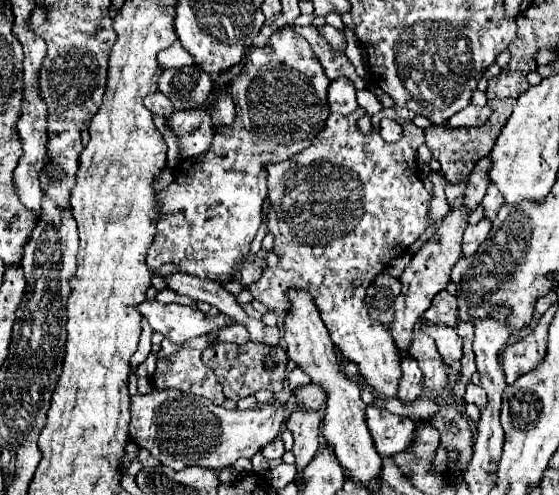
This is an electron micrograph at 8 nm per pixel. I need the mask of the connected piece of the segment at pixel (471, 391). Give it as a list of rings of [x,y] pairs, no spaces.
[[[473,382],[467,386],[467,396],[465,396],[465,402],[473,402],[477,404],[481,410],[483,406],[487,404],[487,396],[485,396],[485,390],[481,386],[475,386]]]

